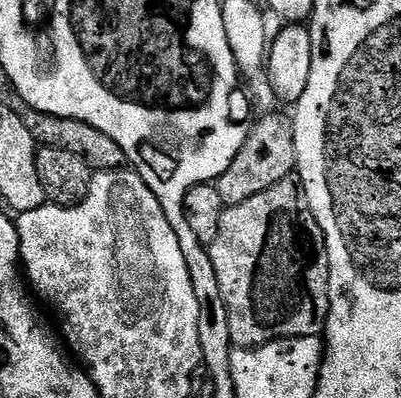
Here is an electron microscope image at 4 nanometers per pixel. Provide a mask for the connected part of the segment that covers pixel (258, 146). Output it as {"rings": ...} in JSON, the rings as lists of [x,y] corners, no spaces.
{"rings":[[[289,113],[264,115],[259,122],[257,119],[251,125],[249,136],[240,152],[236,152],[236,160],[232,160],[232,164],[228,164],[226,171],[216,180],[223,207],[244,204],[244,200],[272,188],[272,184],[295,173],[297,165],[293,117]]]}

